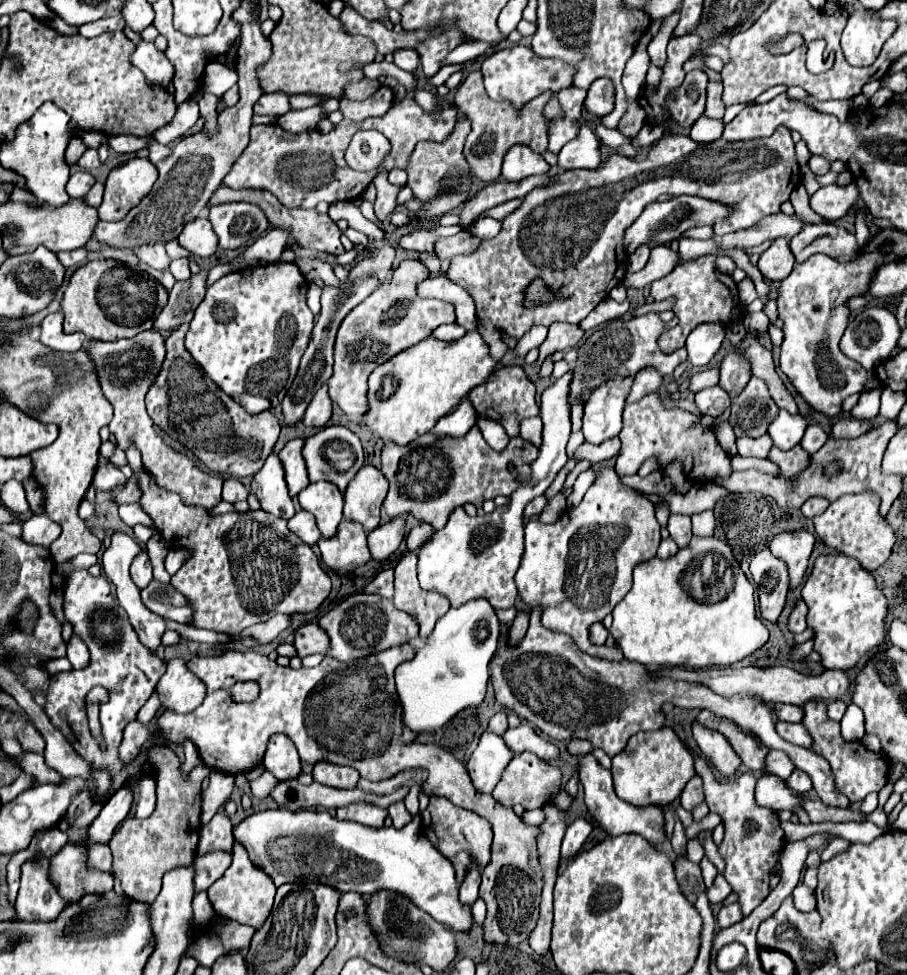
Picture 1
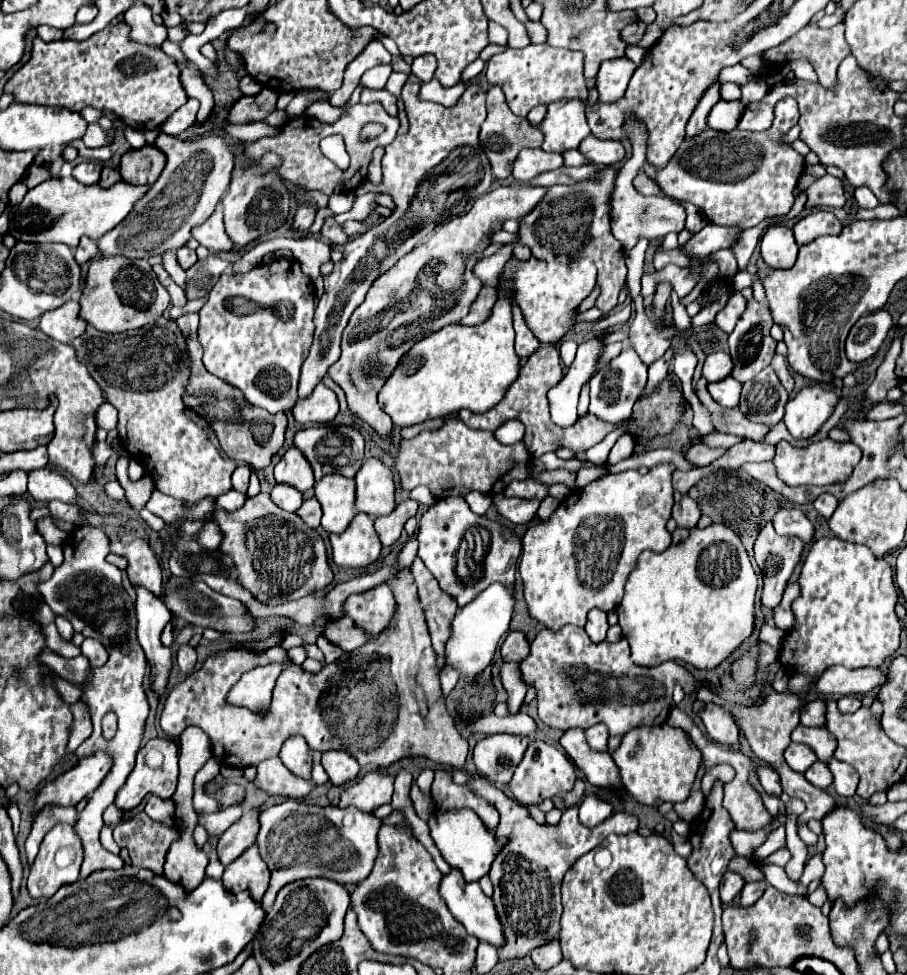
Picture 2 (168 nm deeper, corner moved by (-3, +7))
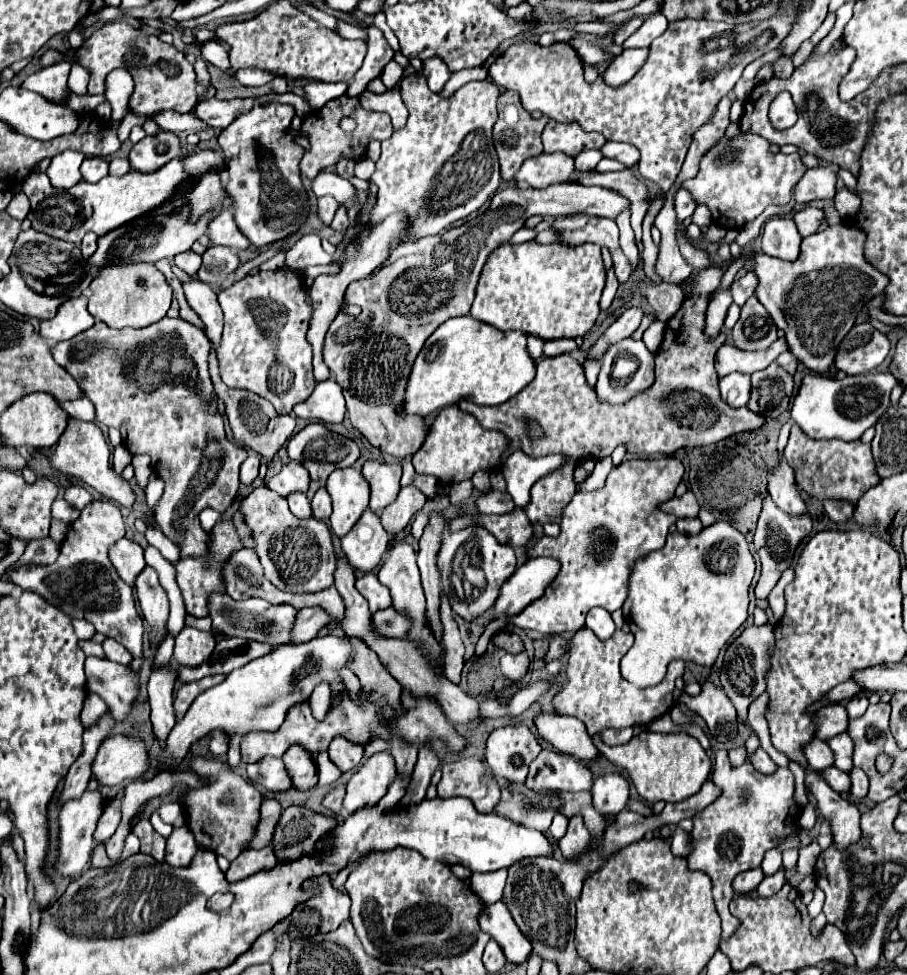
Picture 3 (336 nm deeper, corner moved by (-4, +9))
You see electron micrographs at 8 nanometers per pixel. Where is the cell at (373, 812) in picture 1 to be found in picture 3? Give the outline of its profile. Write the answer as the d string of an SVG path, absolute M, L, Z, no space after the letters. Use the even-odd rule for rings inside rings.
M375 753L347 783L347 795L343 801L345 815L361 807L377 805L387 793L387 787L395 779L395 761L391 753Z

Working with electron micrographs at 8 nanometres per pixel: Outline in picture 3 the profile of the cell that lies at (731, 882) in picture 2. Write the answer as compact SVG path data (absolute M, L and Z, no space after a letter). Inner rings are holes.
M759 867L743 871L743 875L739 875L739 879L735 879L735 893L749 893L749 891L757 889L757 885L763 881L763 877L765 877L765 873Z

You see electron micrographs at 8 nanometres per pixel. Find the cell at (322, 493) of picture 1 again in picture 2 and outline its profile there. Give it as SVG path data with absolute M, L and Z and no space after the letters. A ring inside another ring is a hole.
M326 475L314 483L314 497L322 505L322 527L328 533L342 533L356 515L352 479Z

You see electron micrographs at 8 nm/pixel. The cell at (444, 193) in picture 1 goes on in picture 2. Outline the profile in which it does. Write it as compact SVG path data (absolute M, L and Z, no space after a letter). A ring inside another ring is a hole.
M406 81L402 89L402 101L406 105L410 129L406 135L396 137L394 143L386 147L382 159L382 185L362 183L362 193L378 191L388 193L396 201L392 217L384 219L364 235L350 239L344 247L344 259L334 265L332 273L324 277L324 295L318 301L314 315L314 343L302 365L302 375L298 383L298 399L308 397L314 387L328 373L328 367L340 357L340 337L354 313L354 309L364 301L370 285L398 263L398 257L410 253L416 243L426 237L436 225L446 219L460 215L468 201L464 189L476 185L482 177L482 165L488 163L480 143L478 129L486 119L486 93L478 85L470 85L460 97L458 105L446 109L438 103L418 101L420 83Z

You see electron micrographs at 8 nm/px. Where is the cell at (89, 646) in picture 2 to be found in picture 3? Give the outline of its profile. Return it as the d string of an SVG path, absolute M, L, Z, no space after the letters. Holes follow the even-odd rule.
M107 639L105 643L103 643L103 649L105 649L105 653L107 653L107 659L109 661L115 661L115 663L123 663L123 665L127 665L127 663L131 663L133 659L133 655L131 653L127 653L125 651L125 647L121 645L121 643L117 643L117 641L113 641L113 639Z

